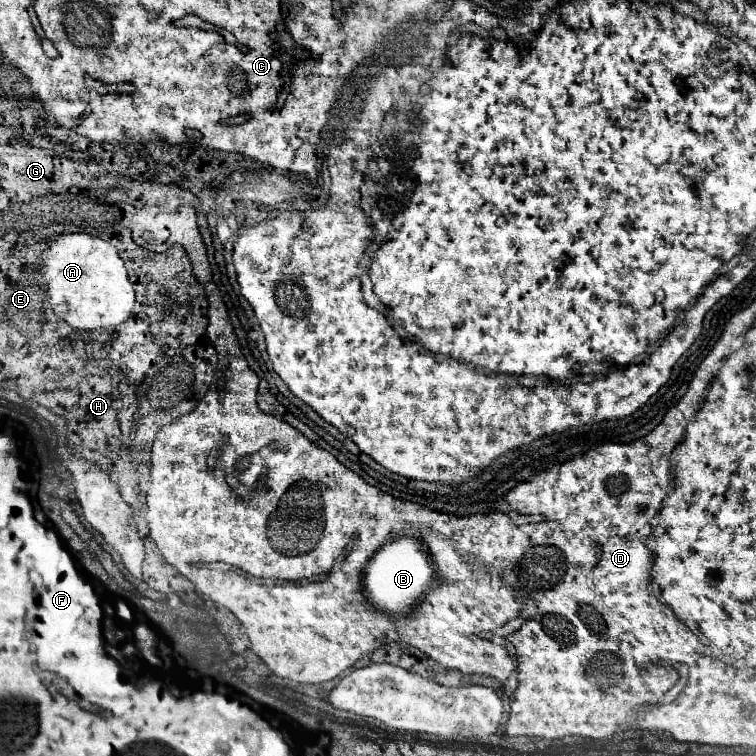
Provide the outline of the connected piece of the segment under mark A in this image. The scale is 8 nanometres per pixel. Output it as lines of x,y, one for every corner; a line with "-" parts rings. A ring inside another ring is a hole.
85,233
59,235
47,242
48,249
37,259
37,267
45,279
47,299
57,315
57,321
65,321
75,329
97,329
119,325
127,319
135,303
133,285
127,279
127,269
117,249
101,237

